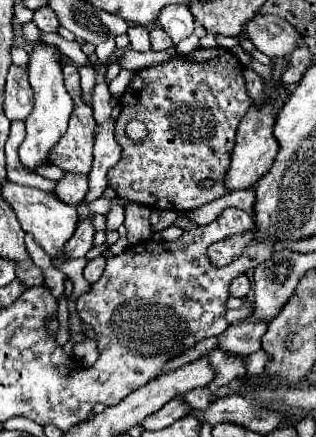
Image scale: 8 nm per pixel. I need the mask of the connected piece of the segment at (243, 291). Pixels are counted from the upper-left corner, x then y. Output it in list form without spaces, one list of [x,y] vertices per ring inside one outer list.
[[[239,274],[239,276],[231,282],[231,286],[229,286],[229,294],[231,294],[231,296],[237,296],[237,298],[245,298],[245,296],[249,294],[249,288],[251,288],[249,278],[247,278],[245,274]]]

